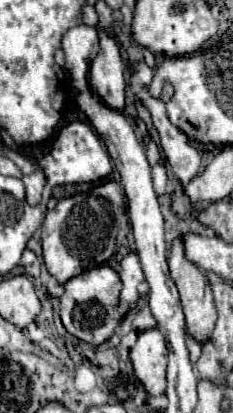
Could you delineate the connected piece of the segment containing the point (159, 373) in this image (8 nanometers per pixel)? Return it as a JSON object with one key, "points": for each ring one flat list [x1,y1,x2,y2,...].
{"points":[[159,329,139,333,129,355,133,373,143,383,147,395,163,395,167,389,167,345]]}

